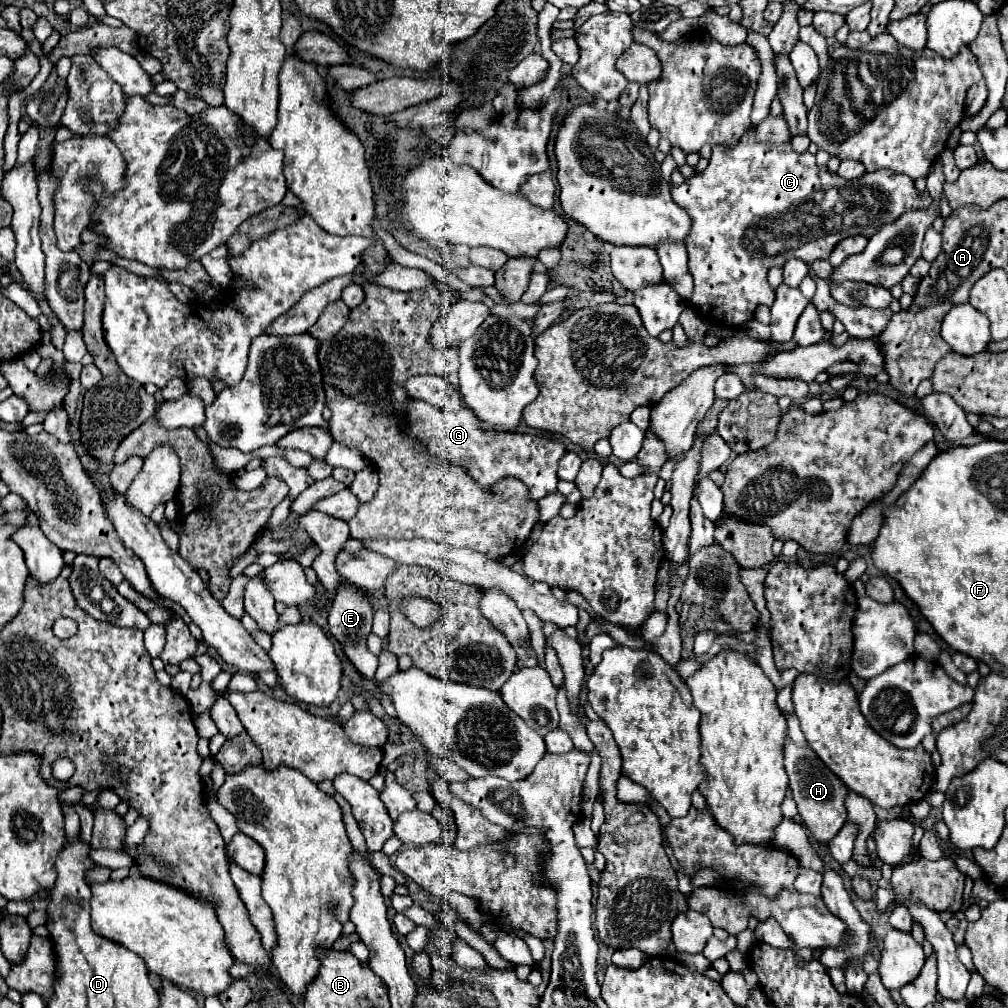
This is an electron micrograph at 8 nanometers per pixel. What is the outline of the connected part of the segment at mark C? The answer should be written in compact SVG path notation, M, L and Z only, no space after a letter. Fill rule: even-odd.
M752 129L742 135L734 147L712 147L710 165L686 179L680 187L672 187L672 199L688 211L692 217L692 233L686 239L688 249L688 267L694 277L692 307L696 307L706 319L726 323L726 325L744 325L754 319L754 309L758 303L772 305L774 289L768 287L766 273L774 265L784 265L788 259L796 257L804 263L816 259L828 259L834 245L852 235L872 237L880 231L882 225L894 223L906 211L924 209L932 203L928 191L920 193L912 179L906 175L894 175L890 171L876 171L862 175L860 191L848 195L848 181L834 183L834 173L828 167L820 167L814 161L814 155L796 153L790 143L772 145L756 141Z

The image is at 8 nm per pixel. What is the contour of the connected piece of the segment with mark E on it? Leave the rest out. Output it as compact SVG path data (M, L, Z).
M342 581L340 591L336 593L336 601L332 603L330 615L328 615L330 633L340 641L344 653L354 663L354 667L370 679L374 677L374 671L378 667L378 657L366 649L366 637L372 633L372 619L374 619L374 607L370 603L370 595L362 587L356 587L354 583L348 583L348 581Z

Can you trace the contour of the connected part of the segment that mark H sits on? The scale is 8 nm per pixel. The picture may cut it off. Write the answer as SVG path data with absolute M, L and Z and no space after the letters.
M786 739L786 745L784 745L784 767L786 767L788 779L790 779L792 797L798 803L798 813L802 815L804 825L812 831L812 835L818 841L830 843L838 835L840 827L848 821L846 805L844 805L848 787L844 785L844 781L840 781L838 775L834 775L818 759L818 755L810 747L798 747L790 739Z

